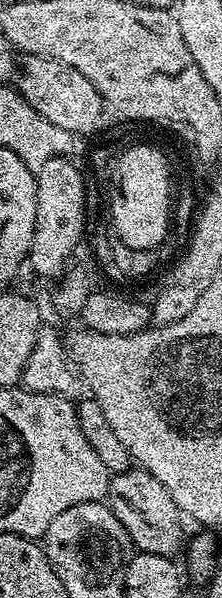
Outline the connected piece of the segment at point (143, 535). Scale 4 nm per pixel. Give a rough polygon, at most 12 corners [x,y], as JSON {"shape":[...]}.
{"shape":[[139,467],[111,474],[110,504],[139,552],[181,552],[182,514]]}

